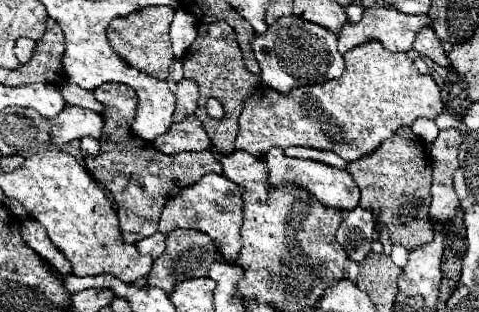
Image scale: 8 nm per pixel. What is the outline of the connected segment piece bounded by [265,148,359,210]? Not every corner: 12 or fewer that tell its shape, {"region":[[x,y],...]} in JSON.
{"region":[[265,154],[269,184],[293,182],[323,206],[353,210],[359,188],[347,170]]}

